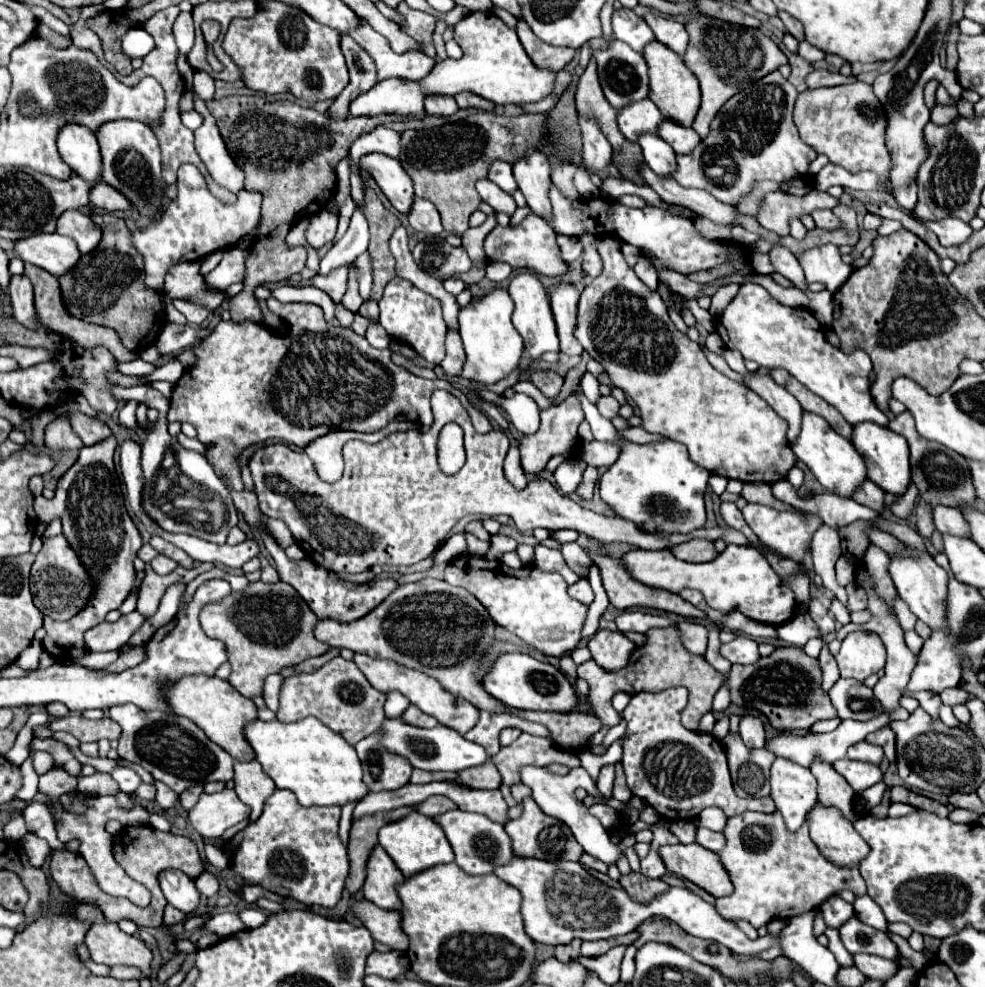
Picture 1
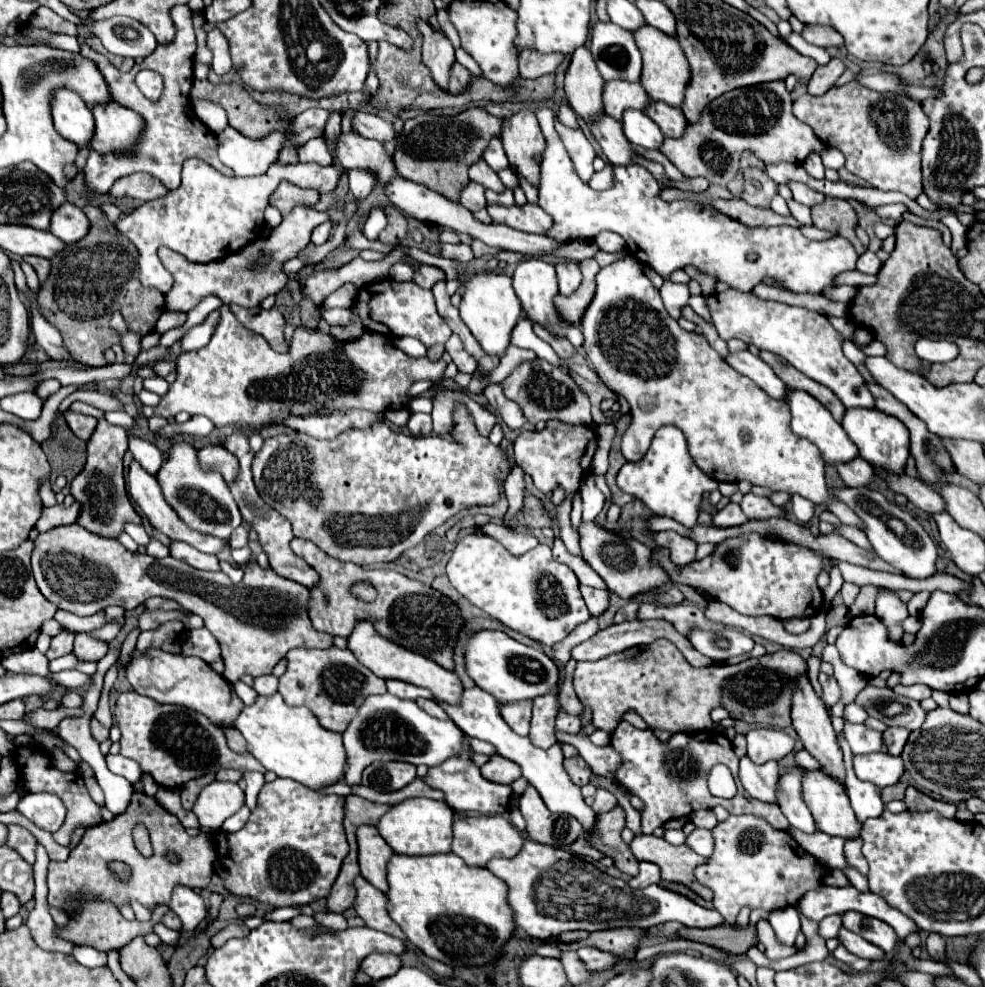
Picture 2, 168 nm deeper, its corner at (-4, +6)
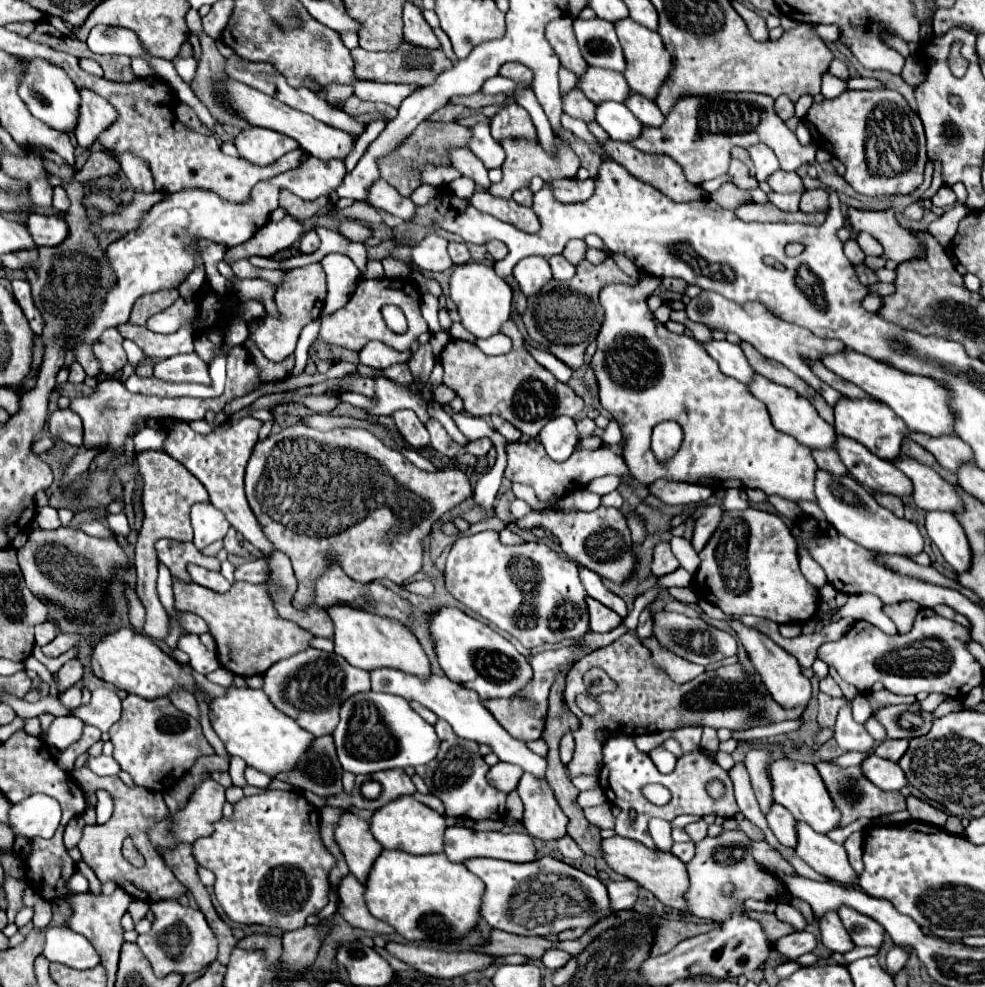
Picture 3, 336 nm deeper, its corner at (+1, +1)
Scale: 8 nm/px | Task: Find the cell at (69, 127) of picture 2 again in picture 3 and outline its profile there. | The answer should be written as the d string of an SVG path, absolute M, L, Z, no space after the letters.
M30 60L28 72L20 84L20 98L26 102L28 110L48 126L52 126L58 132L72 134L80 116L80 92L74 86L74 82L60 70L58 66L52 66L44 60Z

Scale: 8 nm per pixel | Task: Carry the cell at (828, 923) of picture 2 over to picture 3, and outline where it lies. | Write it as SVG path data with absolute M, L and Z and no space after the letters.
M794 932L794 934L788 934L788 936L780 938L776 942L776 950L790 956L790 960L796 960L798 956L802 956L806 952L812 952L816 948L816 944L818 944L818 940L816 940L814 934L810 934L810 932Z

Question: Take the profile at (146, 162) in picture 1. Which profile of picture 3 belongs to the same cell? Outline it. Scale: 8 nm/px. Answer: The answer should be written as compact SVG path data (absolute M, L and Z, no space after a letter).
M90 90L80 92L82 102L80 102L80 120L74 130L74 136L82 148L90 148L98 134L108 130L118 118L118 112L98 94L92 94Z

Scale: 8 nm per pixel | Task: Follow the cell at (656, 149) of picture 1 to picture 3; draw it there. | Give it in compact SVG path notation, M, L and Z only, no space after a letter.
M604 102L596 110L596 122L610 134L612 140L632 142L640 138L642 124L630 114L630 110L620 102Z

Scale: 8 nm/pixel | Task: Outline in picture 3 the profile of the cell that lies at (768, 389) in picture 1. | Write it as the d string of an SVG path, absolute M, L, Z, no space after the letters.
M708 342L704 344L706 352L718 362L720 370L726 374L726 376L732 376L736 380L740 380L742 384L750 384L752 378L756 376L756 372L752 370L752 366L748 364L748 358L744 356L742 348L740 346L734 346L730 342Z

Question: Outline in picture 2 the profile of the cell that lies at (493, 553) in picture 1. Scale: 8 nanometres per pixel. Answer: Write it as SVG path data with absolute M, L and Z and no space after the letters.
M513 467L513 471L509 473L507 481L505 481L505 493L507 493L508 510L504 516L506 521L512 519L515 513L521 510L523 505L523 491L525 491L525 483L523 483L523 471Z

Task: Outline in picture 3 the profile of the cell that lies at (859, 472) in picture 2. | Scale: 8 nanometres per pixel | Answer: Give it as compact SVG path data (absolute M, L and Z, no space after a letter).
M826 450L826 452L812 452L814 460L818 464L818 468L828 470L834 476L846 476L848 468L842 464L840 456L836 454L836 450Z

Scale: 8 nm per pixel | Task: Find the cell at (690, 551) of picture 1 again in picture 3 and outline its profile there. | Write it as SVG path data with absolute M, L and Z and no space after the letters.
M660 542L656 548L654 548L654 560L652 560L652 572L654 576L664 576L664 574L670 574L678 568L678 560L676 556L672 554L670 550L670 542Z

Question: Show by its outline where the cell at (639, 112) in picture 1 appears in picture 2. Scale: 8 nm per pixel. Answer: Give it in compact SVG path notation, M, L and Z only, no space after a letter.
M605 81L603 85L603 109L615 119L621 119L625 109L643 111L649 103L649 95L641 83L629 81Z

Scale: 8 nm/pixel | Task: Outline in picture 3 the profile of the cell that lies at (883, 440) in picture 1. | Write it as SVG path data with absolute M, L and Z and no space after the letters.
M844 396L834 406L834 416L836 416L836 424L834 426L836 426L836 434L838 436L846 436L846 438L852 438L852 440L860 442L862 446L866 446L872 454L876 454L882 460L896 460L898 458L902 440L906 436L904 432L908 432L908 428L882 402L864 400L864 398L862 400L852 400L852 398Z

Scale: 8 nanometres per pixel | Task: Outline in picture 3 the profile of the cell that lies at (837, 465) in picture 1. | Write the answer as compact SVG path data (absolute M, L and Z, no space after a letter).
M760 374L748 384L748 388L758 400L762 400L766 404L766 408L768 408L768 412L772 416L772 424L778 430L794 436L800 444L808 446L810 450L830 450L830 448L834 448L834 444L836 444L834 426L830 426L828 422L824 422L820 418L820 414L816 414L816 408L808 402L808 398L802 398L796 390L774 384L774 382L770 382L768 378L764 378Z

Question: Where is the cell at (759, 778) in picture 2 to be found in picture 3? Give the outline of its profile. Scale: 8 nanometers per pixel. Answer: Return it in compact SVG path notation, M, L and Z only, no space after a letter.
M772 802L768 814L766 814L768 826L774 832L774 836L780 840L780 844L794 848L796 846L796 830L794 830L794 816L780 806L778 802Z

